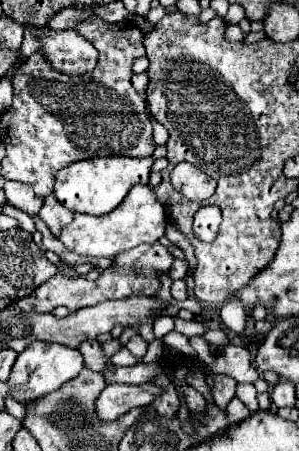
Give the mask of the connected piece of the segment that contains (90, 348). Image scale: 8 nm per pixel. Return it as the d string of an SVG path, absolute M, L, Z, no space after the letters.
M86 340L84 344L80 344L78 350L80 350L82 356L84 356L86 368L90 368L90 370L94 370L94 372L102 372L102 370L108 366L108 358L104 358L98 340Z

